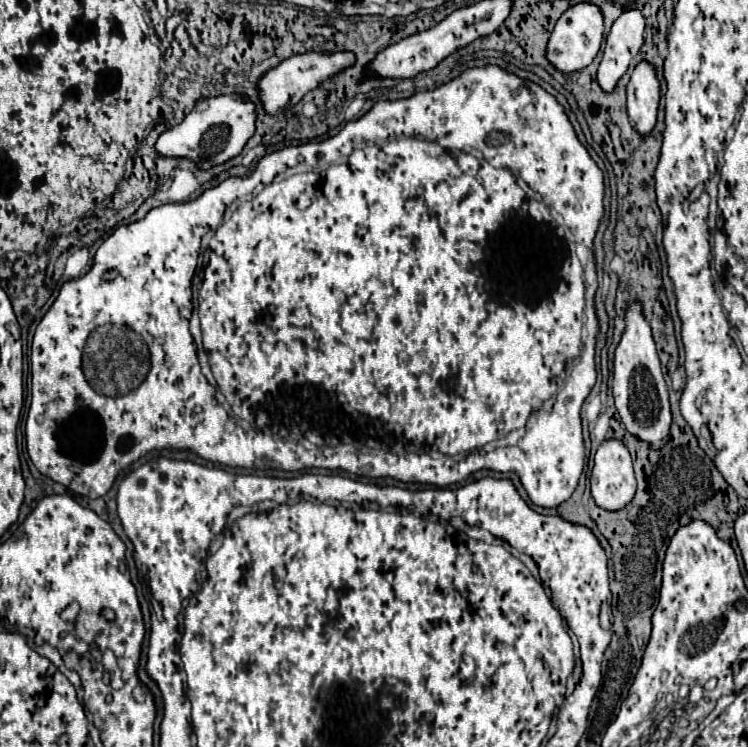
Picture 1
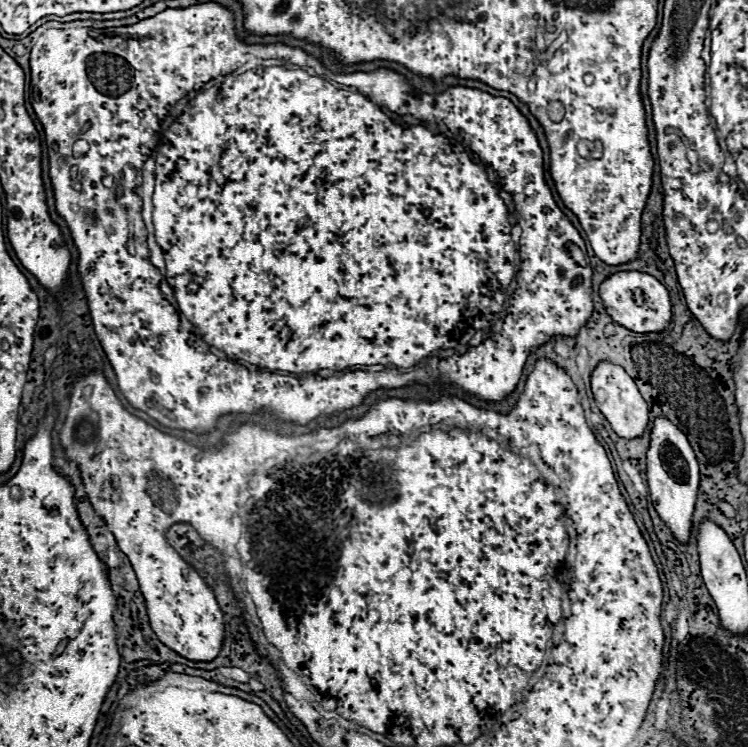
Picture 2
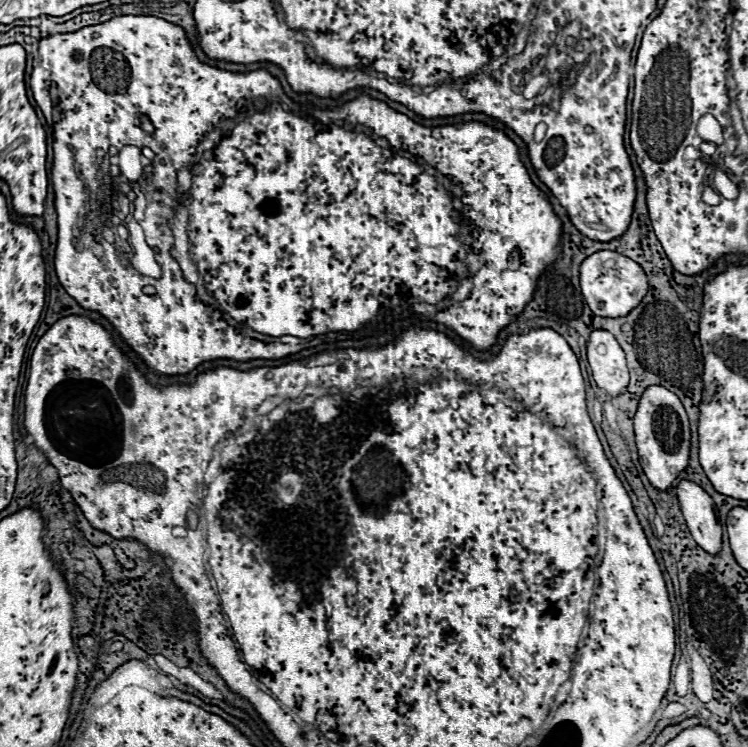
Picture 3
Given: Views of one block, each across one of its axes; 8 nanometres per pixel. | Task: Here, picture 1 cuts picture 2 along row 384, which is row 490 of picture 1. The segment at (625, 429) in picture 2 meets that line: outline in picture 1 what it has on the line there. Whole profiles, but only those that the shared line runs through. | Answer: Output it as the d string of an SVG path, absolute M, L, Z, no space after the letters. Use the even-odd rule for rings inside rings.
M606 440L600 444L596 456L594 456L594 470L590 476L592 482L592 498L598 508L604 508L608 512L622 510L636 494L636 478L632 470L632 458L628 456L628 448L620 440Z

